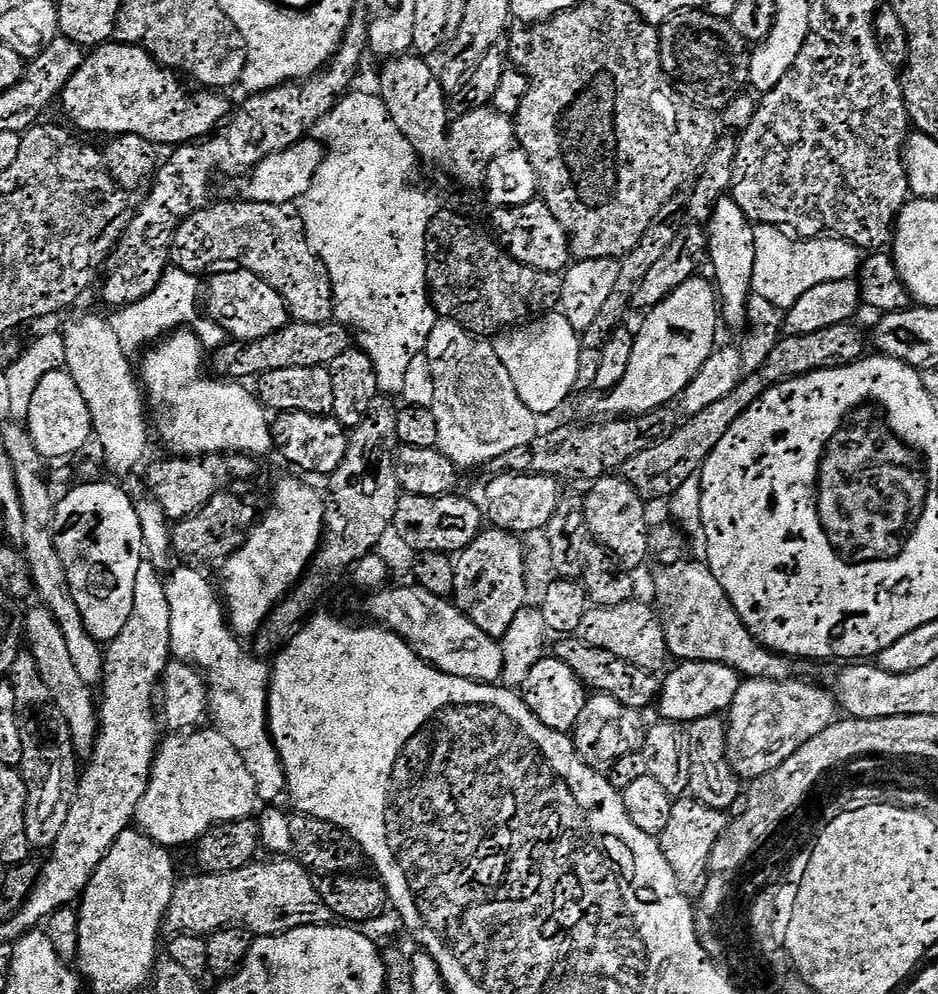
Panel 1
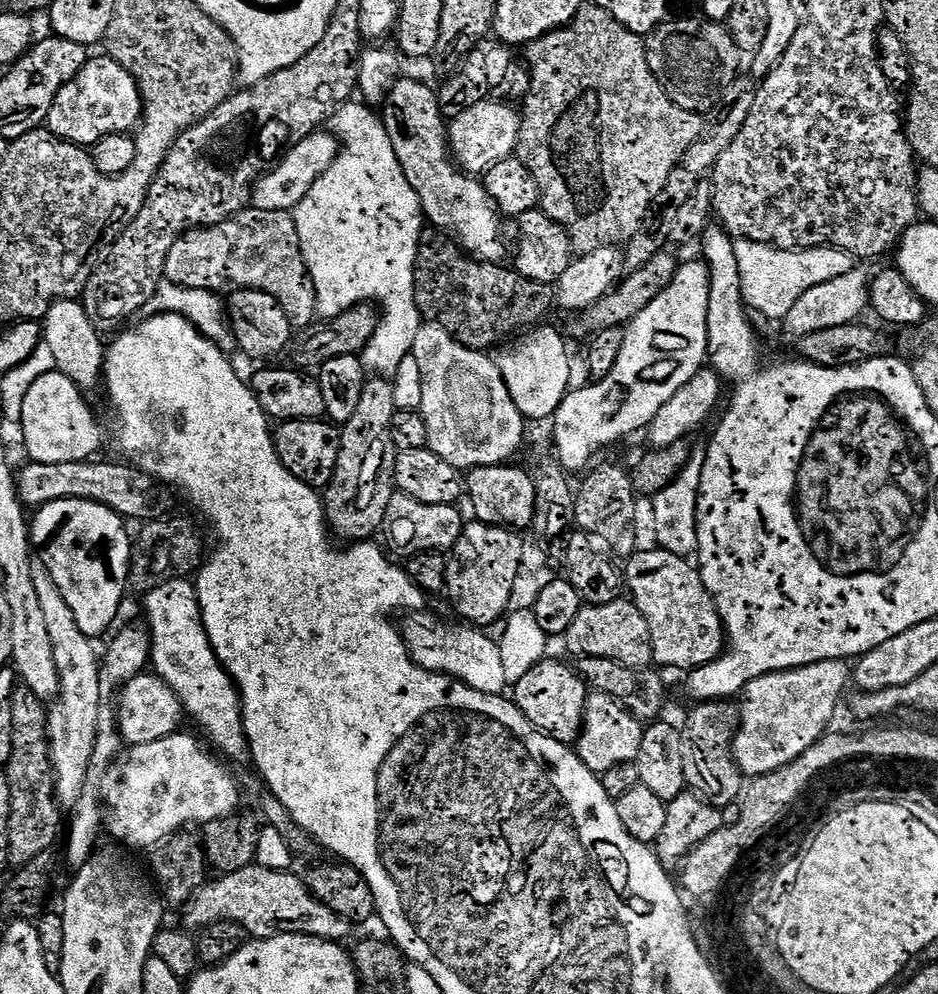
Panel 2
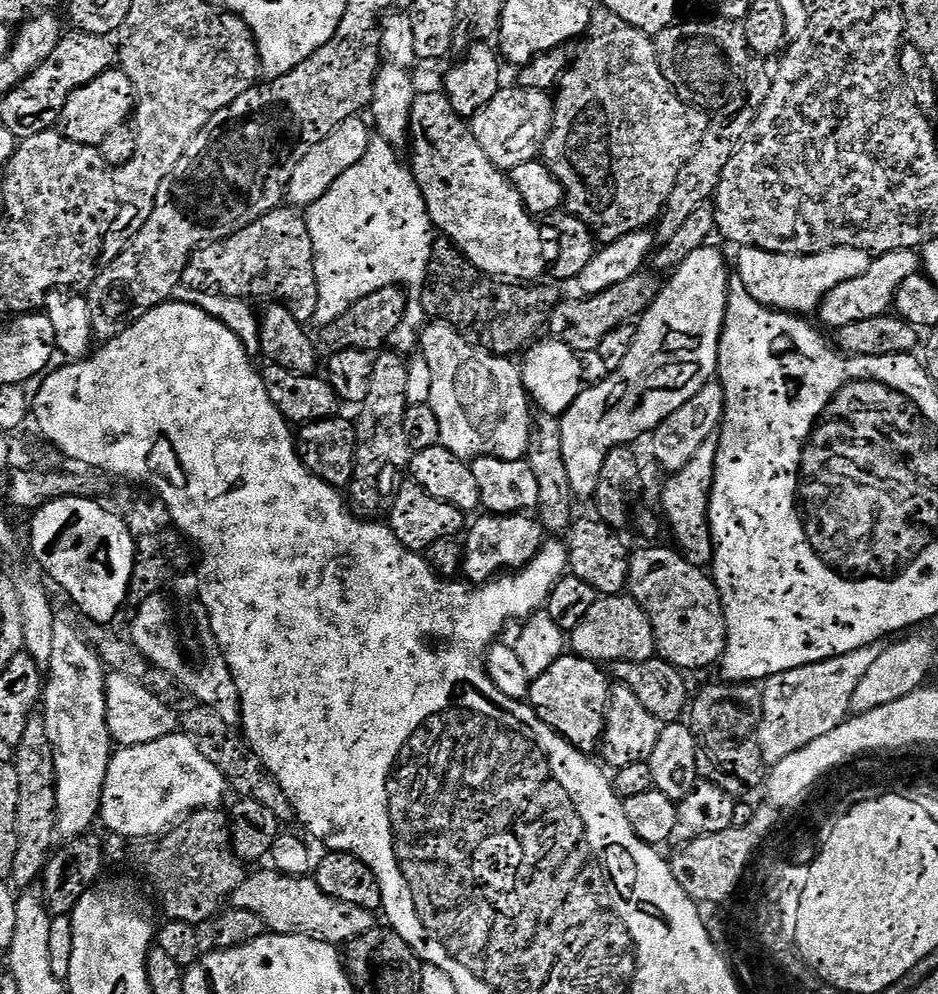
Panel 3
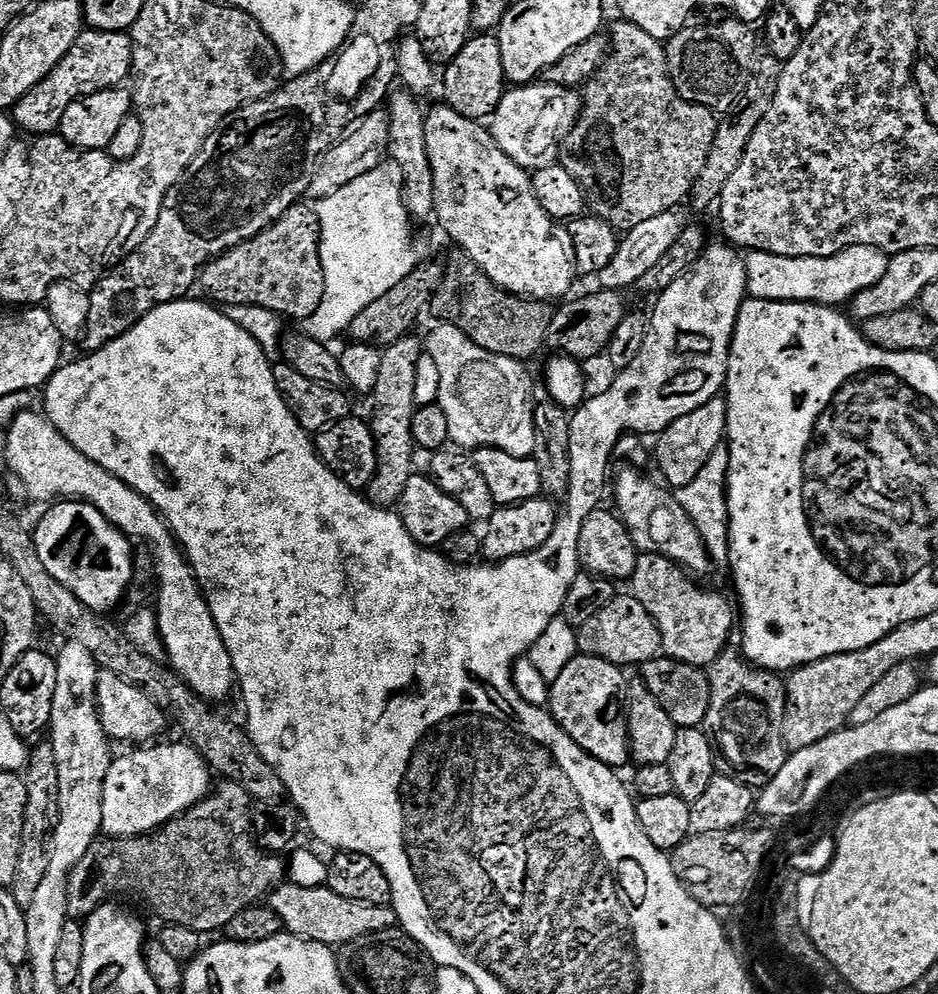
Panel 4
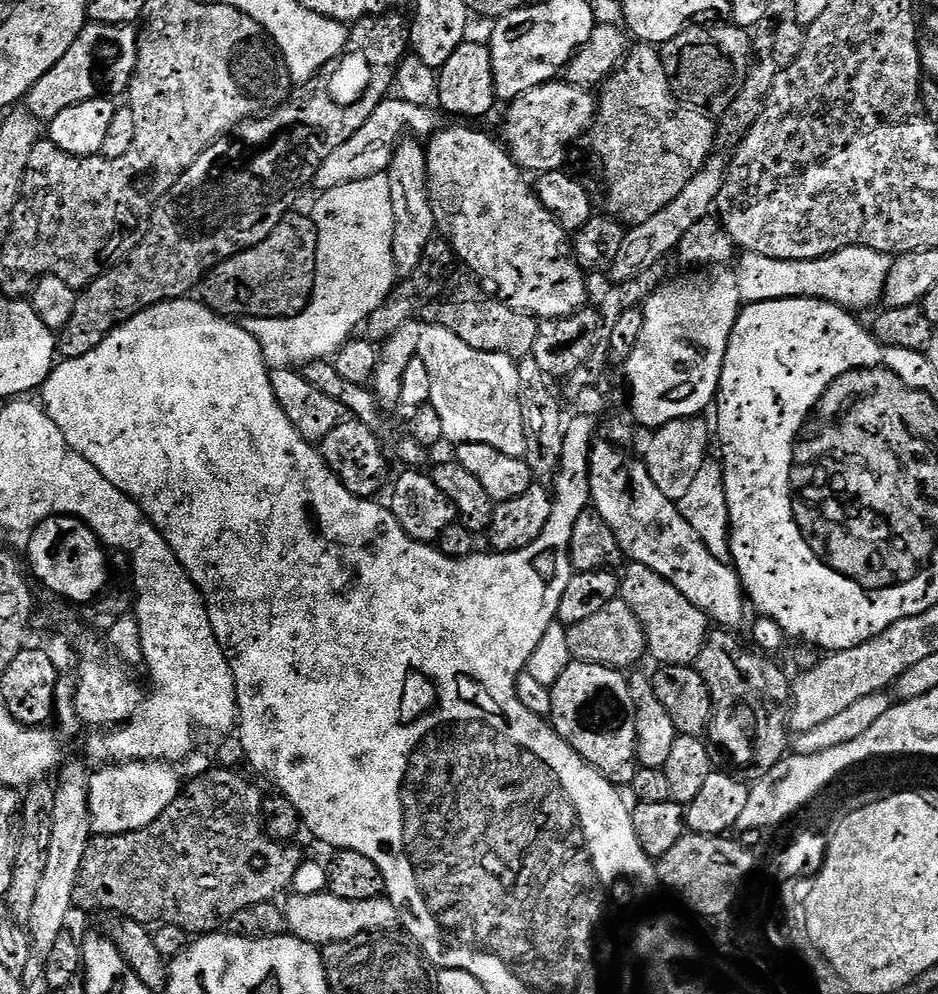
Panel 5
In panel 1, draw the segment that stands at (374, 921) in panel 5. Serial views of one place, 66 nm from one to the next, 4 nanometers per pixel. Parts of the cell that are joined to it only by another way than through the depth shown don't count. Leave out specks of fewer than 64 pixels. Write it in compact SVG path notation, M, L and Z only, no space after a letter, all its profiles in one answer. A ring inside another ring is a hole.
M295 858L269 860L269 864L253 862L233 872L195 874L185 880L183 877L172 891L163 927L172 934L205 938L223 928L244 928L259 938L302 926L331 925L332 911L320 896L313 873L307 872Z

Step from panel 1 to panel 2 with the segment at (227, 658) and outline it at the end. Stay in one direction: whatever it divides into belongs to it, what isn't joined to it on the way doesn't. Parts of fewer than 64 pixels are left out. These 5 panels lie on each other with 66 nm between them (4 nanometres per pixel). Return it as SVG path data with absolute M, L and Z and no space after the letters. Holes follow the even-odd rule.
M172 576L164 581L161 581L160 586L155 586L146 594L148 595L146 598L146 616L148 619L152 620L152 624L150 623L149 636L152 638L152 655L150 657L152 668L155 674L163 680L168 688L175 692L177 697L179 697L180 701L182 701L183 709L191 716L191 714L198 720L200 720L201 724L208 728L208 732L212 735L212 740L217 744L218 747L221 748L222 751L225 752L228 756L240 756L249 751L250 743L247 738L247 730L246 724L244 722L243 715L243 703L242 698L239 693L239 689L235 684L235 681L229 675L224 673L224 666L220 663L220 659L216 654L216 650L213 648L210 638L208 636L208 631L206 631L206 627L204 626L203 621L203 611L200 609L200 601L199 601L199 591L195 585L195 583L188 579L187 577L177 577Z

